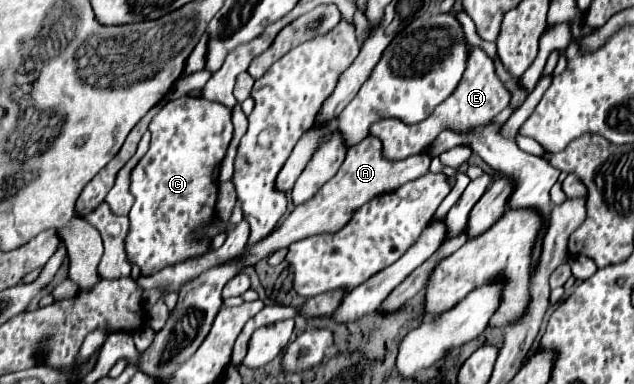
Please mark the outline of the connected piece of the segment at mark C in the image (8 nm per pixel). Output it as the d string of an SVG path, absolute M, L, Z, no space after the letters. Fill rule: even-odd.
M184 95L180 99L168 101L160 109L160 113L150 123L150 133L150 149L130 175L130 191L136 201L130 211L130 231L126 235L128 261L138 265L142 275L154 275L168 265L176 265L210 251L212 239L204 235L202 229L214 223L220 163L232 139L232 113L222 103Z

